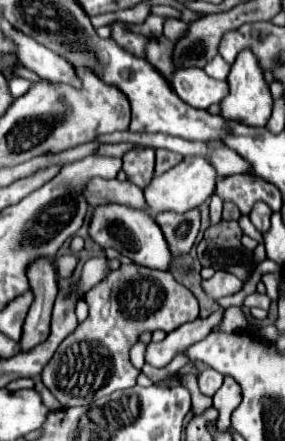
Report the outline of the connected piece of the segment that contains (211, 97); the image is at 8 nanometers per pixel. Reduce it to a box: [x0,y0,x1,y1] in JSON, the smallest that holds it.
[170,69,226,109]

